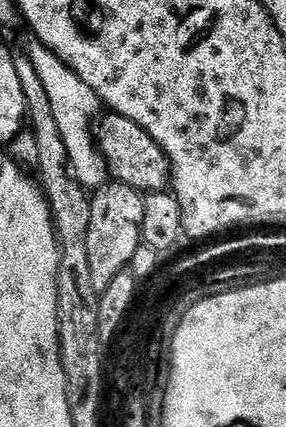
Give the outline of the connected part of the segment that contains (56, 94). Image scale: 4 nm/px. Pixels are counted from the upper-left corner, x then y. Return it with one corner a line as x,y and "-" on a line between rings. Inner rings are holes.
34,45
34,48
29,48
28,54
32,65
36,65
36,73
40,73
40,81
44,81
48,101
52,101
52,113
56,113
56,125
60,125
60,137
64,137
64,149
68,149
70,171
82,187
87,189
101,187
107,182
108,172
104,157
98,151
94,128
100,115
98,94
86,85
68,64
58,59
49,48

